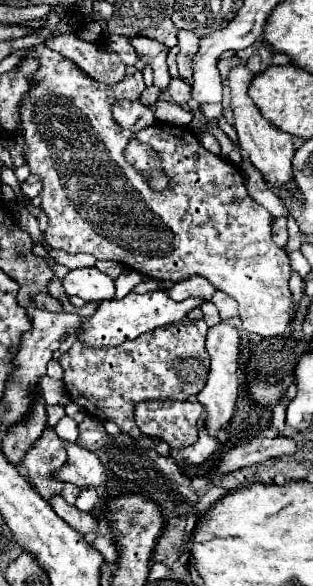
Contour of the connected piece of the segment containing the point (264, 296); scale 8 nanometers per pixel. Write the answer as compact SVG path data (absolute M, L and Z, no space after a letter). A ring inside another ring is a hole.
M37 44L37 46L31 46L31 48L25 48L25 58L37 58L39 62L39 68L37 72L33 72L33 76L29 78L31 80L31 88L25 92L25 96L21 98L21 106L19 106L19 112L21 112L21 136L25 140L25 150L23 150L23 160L25 164L29 166L31 174L33 176L39 176L41 182L43 182L43 190L39 192L39 198L41 198L41 208L43 212L47 214L49 218L49 226L45 230L45 242L49 248L59 248L59 250L65 250L65 252L71 252L71 254L77 254L77 252L87 252L87 254L93 254L97 260L115 260L131 270L137 270L145 276L151 276L151 278L157 278L157 280L183 280L183 278L189 278L193 274L199 274L199 276L205 276L217 290L223 290L227 292L231 298L237 300L239 304L239 318L241 318L241 324L245 326L247 332L255 332L263 338L269 338L269 336L279 336L279 334L285 334L285 332L291 332L295 328L295 314L297 314L297 308L295 308L295 302L293 302L293 296L291 296L291 290L289 290L289 276L291 276L291 268L289 268L289 256L285 254L283 248L275 246L273 238L271 238L271 224L273 224L273 216L263 208L259 206L249 194L247 194L247 188L245 188L245 178L241 174L241 170L233 164L229 164L227 160L223 160L221 156L215 156L211 154L209 150L205 150L201 146L201 142L197 140L195 132L191 128L181 128L181 126L162 126L153 125L149 128L145 128L137 133L129 134L129 130L117 126L113 122L113 102L119 102L119 100L137 100L141 96L141 92L145 90L145 84L143 84L143 74L141 72L135 72L135 74L127 74L121 82L109 86L105 82L97 82L95 78L89 78L89 74L85 74L85 70L77 68L75 62L69 62L69 58L49 50L45 44ZM137 138L139 142L145 142L149 144L155 152L159 152L161 160L163 160L163 170L165 174L169 176L169 188L163 190L163 192L153 192L145 178L125 162L123 158L123 148L127 146L127 142L131 139Z

